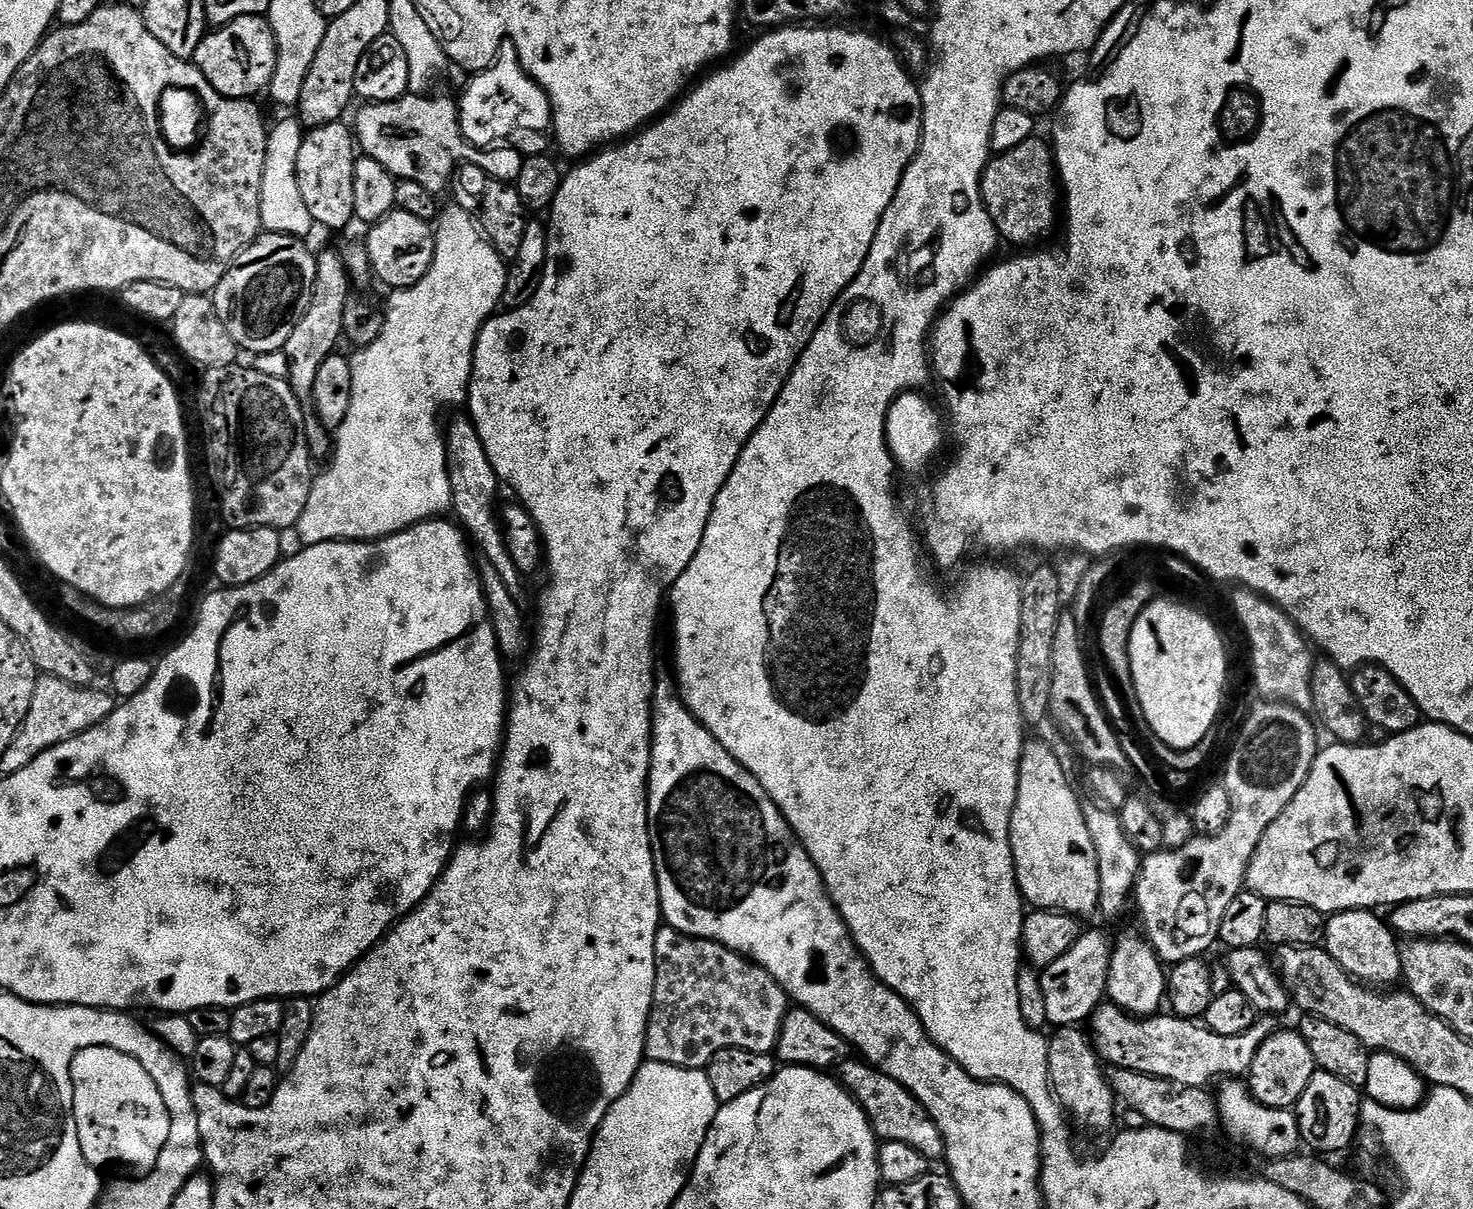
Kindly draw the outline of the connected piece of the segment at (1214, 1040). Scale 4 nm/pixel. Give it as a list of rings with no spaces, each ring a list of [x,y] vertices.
[[[1105,1002],[1092,1014],[1090,1039],[1097,1056],[1112,1068],[1125,1068],[1138,1074],[1169,1080],[1183,1088],[1209,1087],[1211,1080],[1244,1078],[1261,1046],[1278,1030],[1277,1021],[1264,1014],[1246,1034],[1214,1034],[1203,1023],[1183,1020],[1180,1016],[1157,1014],[1147,1018],[1131,1016],[1117,1004]]]

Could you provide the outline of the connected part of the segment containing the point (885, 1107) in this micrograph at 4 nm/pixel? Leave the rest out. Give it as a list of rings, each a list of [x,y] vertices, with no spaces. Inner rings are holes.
[[[852,1058],[840,1065],[838,1079],[844,1089],[862,1106],[872,1123],[872,1129],[881,1141],[906,1142],[906,1146],[914,1146],[914,1150],[918,1150],[918,1154],[925,1156],[929,1162],[936,1162],[936,1159],[939,1161],[943,1157],[944,1139],[938,1126],[920,1105],[918,1098],[914,1098],[901,1084],[894,1082],[894,1078],[883,1076],[880,1069]]]

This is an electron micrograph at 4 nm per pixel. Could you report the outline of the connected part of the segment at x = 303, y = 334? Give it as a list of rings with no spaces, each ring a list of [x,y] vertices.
[[[320,252],[316,257],[318,274],[316,275],[316,293],[312,296],[312,304],[306,310],[302,322],[290,334],[290,342],[286,342],[283,353],[288,358],[288,375],[286,377],[297,394],[311,393],[314,380],[318,378],[318,370],[328,356],[337,351],[336,343],[344,336],[344,319],[346,318],[346,302],[354,285],[348,275],[348,267],[343,255],[336,252]]]

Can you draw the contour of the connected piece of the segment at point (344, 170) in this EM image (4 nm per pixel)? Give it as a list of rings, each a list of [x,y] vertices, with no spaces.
[[[337,122],[315,128],[305,135],[302,150],[298,150],[298,190],[302,190],[302,202],[310,210],[313,221],[324,228],[344,228],[353,223],[354,174],[358,159],[358,144],[354,132],[347,123]]]

